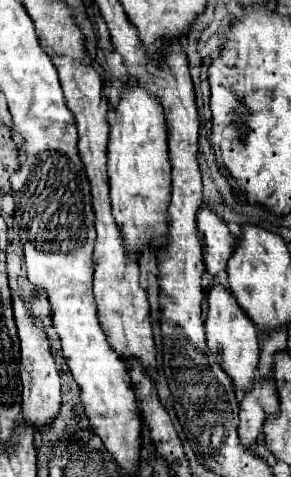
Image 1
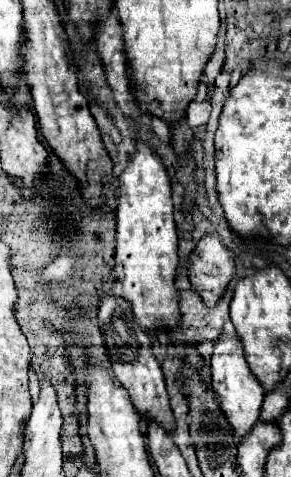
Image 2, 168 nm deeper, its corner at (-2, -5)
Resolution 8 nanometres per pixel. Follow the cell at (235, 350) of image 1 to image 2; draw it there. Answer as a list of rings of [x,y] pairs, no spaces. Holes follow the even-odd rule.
[[[222,334],[220,340],[214,344],[212,390],[218,396],[220,410],[224,412],[224,416],[228,418],[228,424],[234,430],[234,444],[238,444],[240,440],[244,440],[244,436],[248,436],[248,432],[252,432],[254,424],[260,420],[260,408],[262,408],[262,400],[264,400],[264,388],[252,376],[238,338],[228,338]]]

